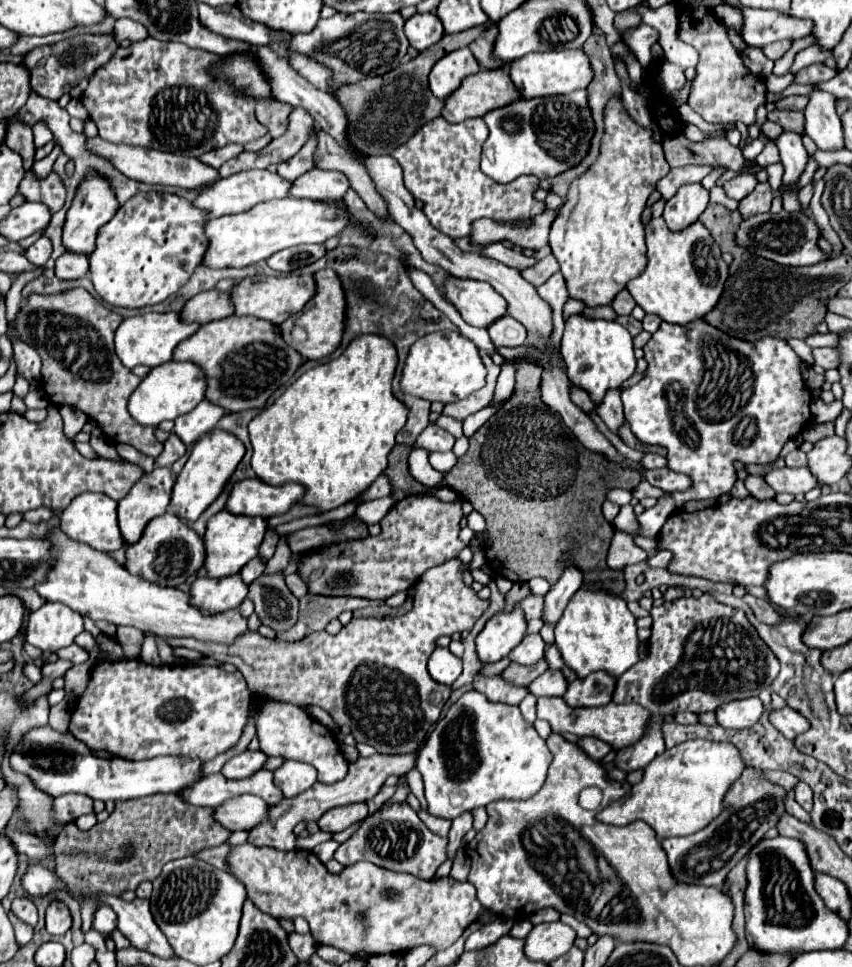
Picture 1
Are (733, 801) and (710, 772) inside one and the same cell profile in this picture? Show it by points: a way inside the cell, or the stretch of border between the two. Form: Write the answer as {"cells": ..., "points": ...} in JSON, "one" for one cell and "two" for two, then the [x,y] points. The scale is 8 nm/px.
{"cells":"two","points":[[662,840],[689,836],[707,826],[712,820],[715,820],[716,816],[719,816],[720,812],[724,809],[724,796],[747,767]]}

